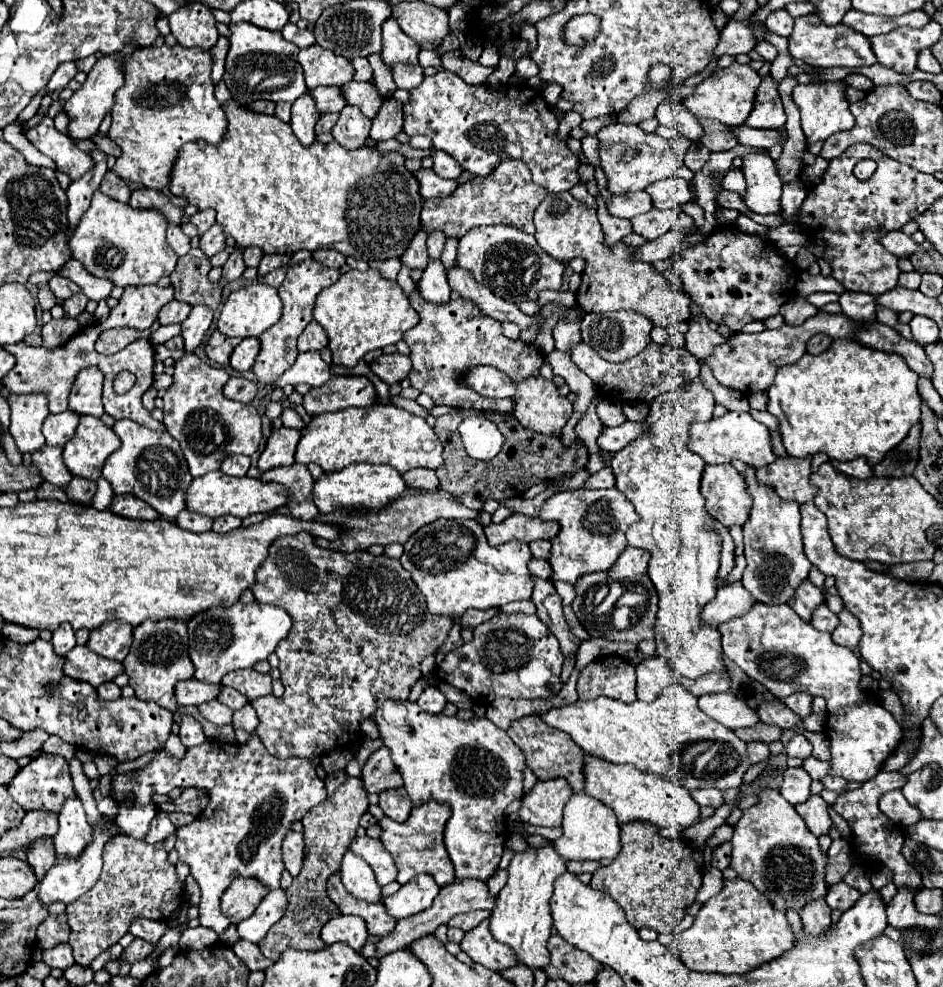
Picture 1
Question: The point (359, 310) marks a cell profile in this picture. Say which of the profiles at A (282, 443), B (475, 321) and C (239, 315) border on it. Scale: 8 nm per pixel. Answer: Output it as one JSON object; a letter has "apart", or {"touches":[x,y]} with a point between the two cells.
{"A":"apart","B":{"touches":[417,315]},"C":"apart"}

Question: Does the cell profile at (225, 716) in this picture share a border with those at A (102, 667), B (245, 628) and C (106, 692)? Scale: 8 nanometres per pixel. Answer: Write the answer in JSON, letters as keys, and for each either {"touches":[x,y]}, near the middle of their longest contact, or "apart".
{"A":"apart","B":"apart","C":"apart"}

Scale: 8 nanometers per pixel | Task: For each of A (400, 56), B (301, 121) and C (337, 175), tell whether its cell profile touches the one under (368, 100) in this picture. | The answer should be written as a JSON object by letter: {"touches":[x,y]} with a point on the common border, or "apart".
{"A":"apart","B":"apart","C":"apart"}

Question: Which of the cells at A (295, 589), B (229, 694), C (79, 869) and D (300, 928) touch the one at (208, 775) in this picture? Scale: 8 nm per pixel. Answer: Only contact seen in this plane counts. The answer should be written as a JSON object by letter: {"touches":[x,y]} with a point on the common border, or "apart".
{"A":{"touches":[275,755]},"B":"apart","C":{"touches":[116,826]},"D":{"touches":[320,803]}}

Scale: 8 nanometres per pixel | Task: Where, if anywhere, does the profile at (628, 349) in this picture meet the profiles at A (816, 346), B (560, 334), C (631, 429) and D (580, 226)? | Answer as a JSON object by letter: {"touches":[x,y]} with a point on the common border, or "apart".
{"A":"apart","B":{"touches":[579,330]},"C":"apart","D":{"touches":[624,310]}}

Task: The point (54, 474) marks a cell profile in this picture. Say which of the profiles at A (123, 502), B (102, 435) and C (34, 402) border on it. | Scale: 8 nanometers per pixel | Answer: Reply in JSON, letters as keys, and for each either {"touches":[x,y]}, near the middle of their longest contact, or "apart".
{"A":"apart","B":{"touches":[65,464]},"C":{"touches":[39,450]}}

